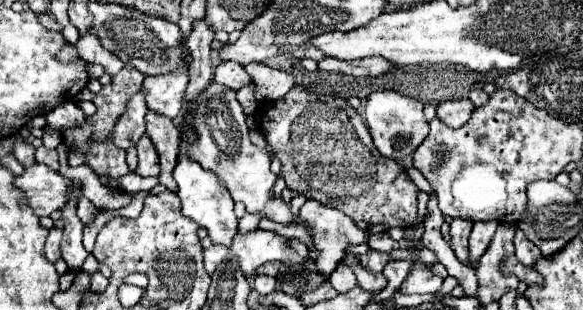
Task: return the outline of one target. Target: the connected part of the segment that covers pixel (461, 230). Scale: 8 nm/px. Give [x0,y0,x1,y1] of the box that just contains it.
[450,218,476,266]

